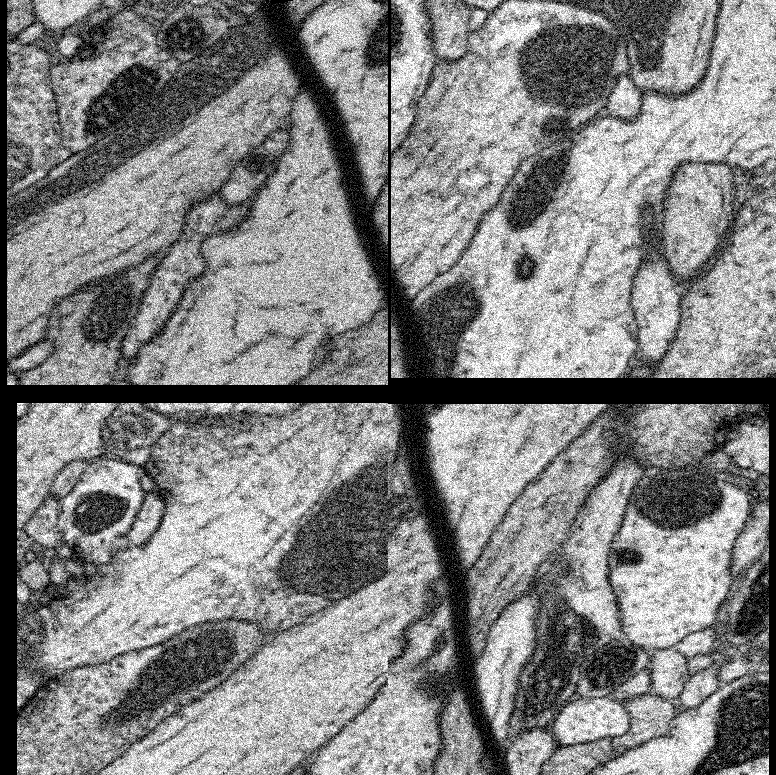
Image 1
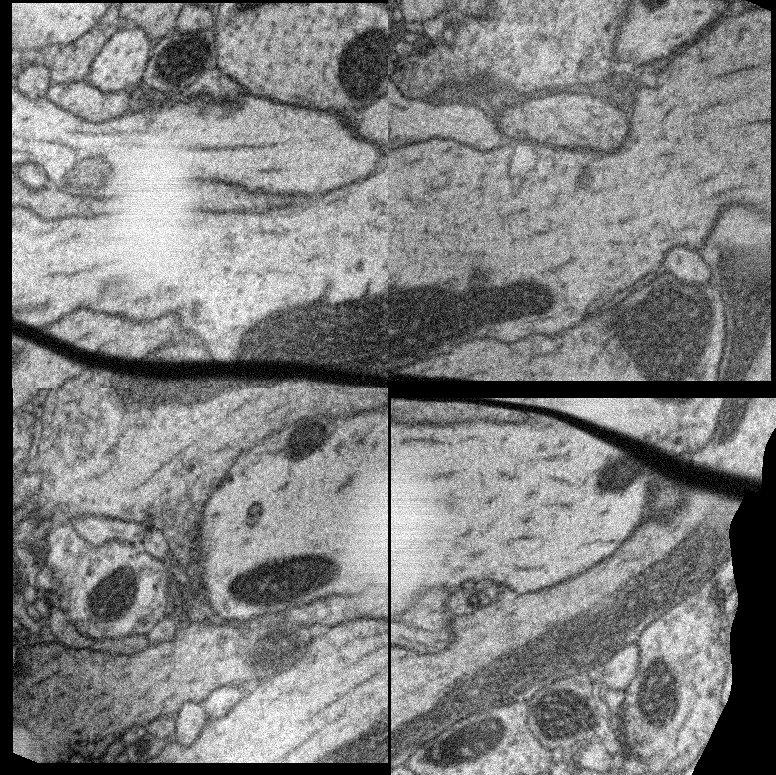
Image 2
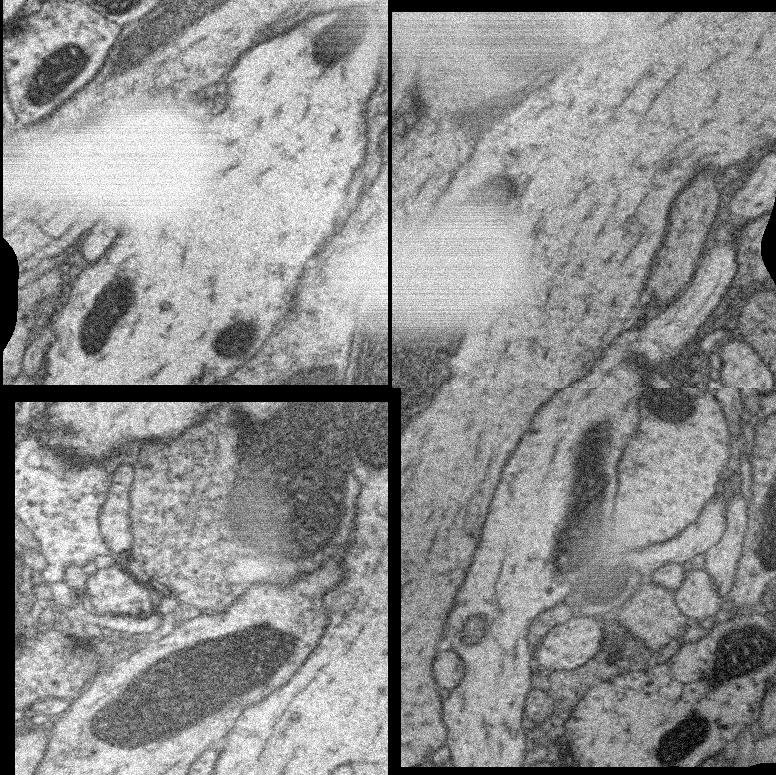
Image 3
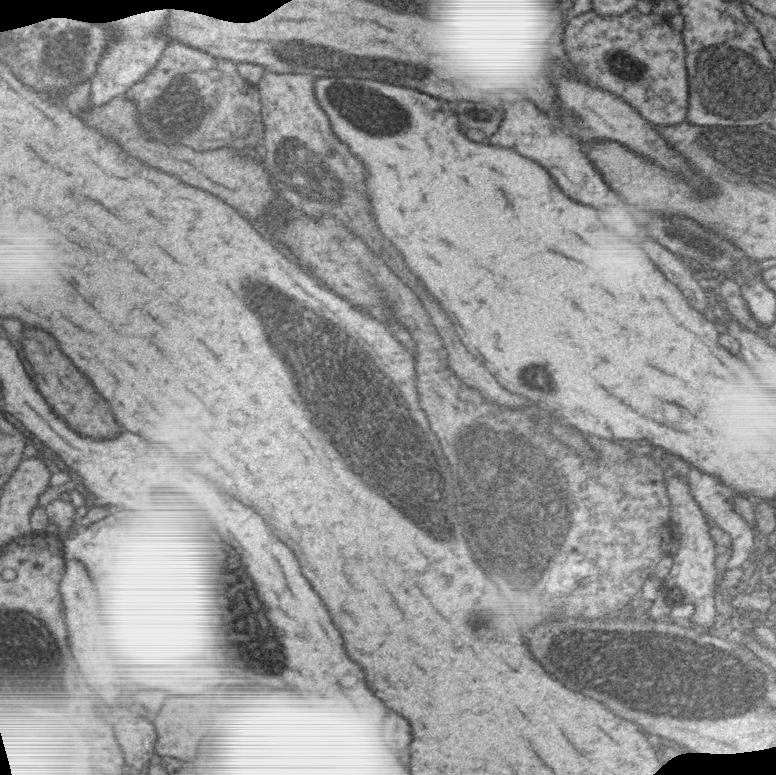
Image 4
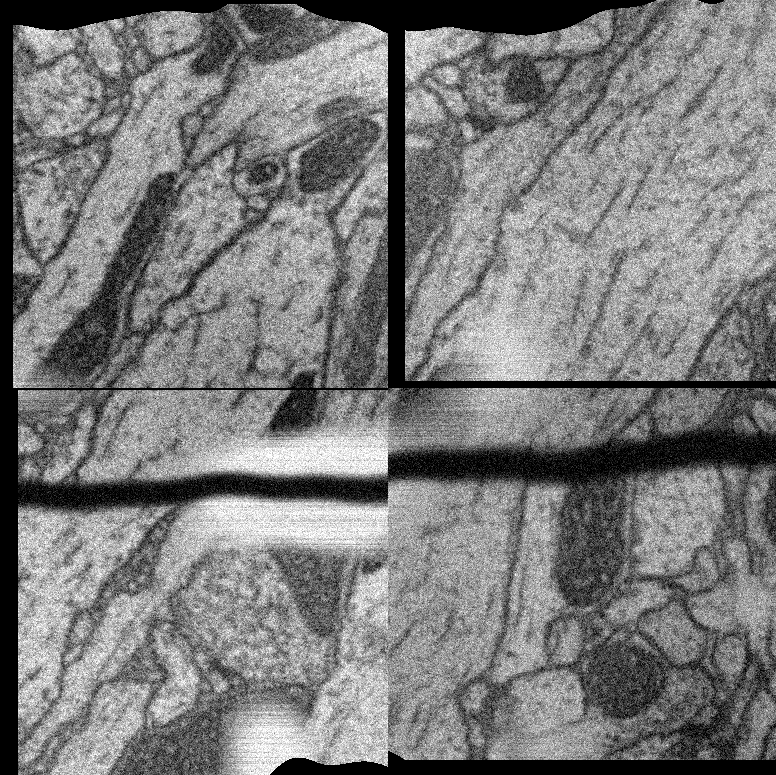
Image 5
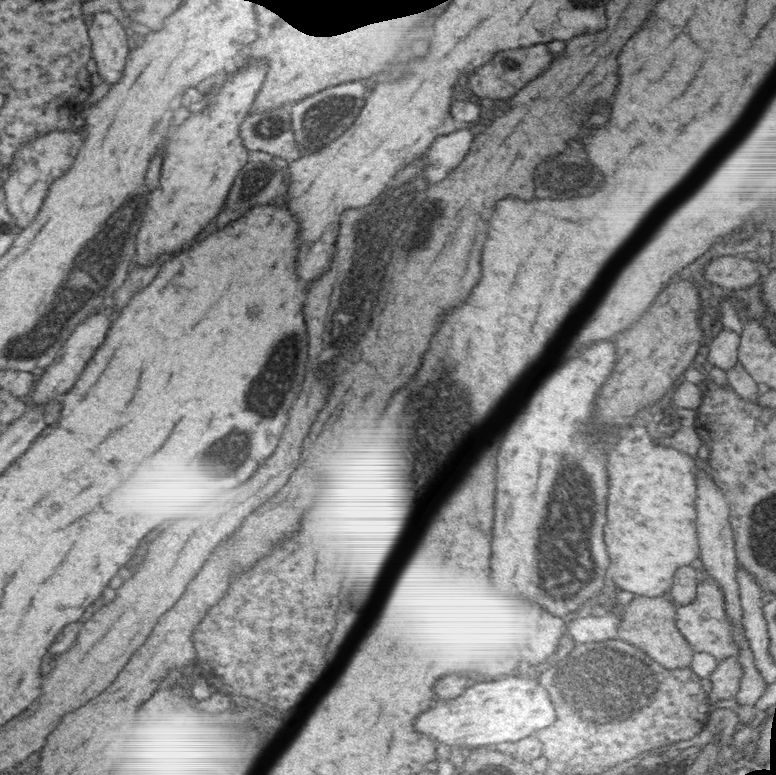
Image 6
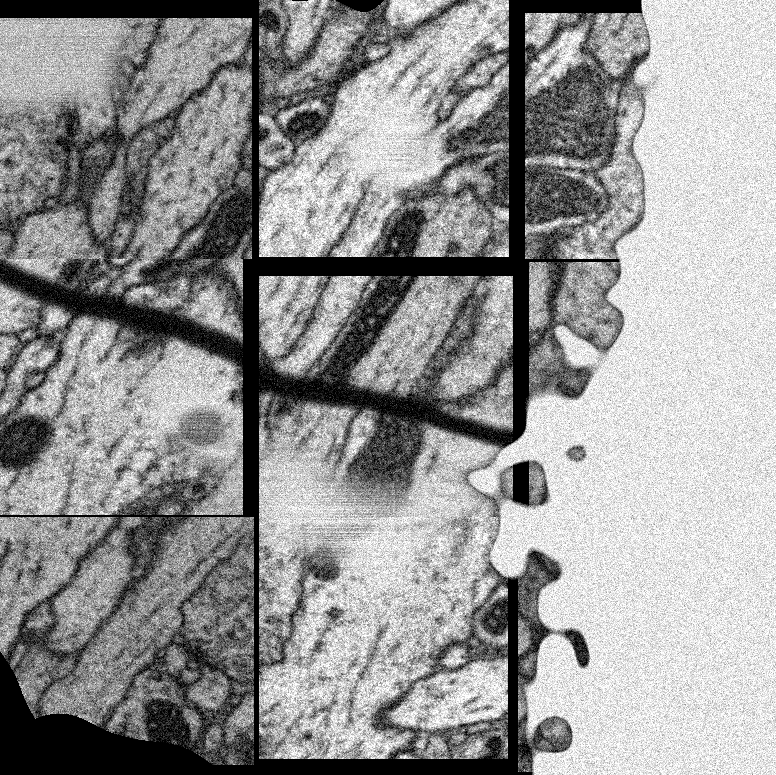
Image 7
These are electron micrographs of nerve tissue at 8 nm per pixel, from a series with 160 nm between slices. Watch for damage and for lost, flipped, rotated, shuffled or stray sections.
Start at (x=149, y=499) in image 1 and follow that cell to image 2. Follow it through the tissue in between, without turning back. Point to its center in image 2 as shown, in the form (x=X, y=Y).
(x=95, y=530)

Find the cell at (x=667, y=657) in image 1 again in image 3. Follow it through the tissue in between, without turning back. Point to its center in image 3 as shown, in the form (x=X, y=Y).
(x=698, y=599)

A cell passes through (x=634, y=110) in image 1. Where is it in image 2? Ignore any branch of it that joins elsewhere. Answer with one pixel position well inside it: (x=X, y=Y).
(x=687, y=265)

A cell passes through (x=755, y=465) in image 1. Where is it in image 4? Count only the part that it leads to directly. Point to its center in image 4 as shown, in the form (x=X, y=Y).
(x=11, y=517)

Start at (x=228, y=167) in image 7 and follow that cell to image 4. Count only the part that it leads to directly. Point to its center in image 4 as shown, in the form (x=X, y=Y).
(x=524, y=129)

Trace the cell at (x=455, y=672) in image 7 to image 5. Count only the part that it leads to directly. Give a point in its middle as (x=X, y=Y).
(x=542, y=702)

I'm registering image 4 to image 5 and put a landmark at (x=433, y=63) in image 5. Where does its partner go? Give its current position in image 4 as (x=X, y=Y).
(x=274, y=55)

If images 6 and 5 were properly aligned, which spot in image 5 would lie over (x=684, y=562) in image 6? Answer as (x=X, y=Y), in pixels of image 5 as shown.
(x=698, y=535)

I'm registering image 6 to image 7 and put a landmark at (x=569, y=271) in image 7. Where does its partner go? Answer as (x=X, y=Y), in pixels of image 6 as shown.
(x=587, y=260)

